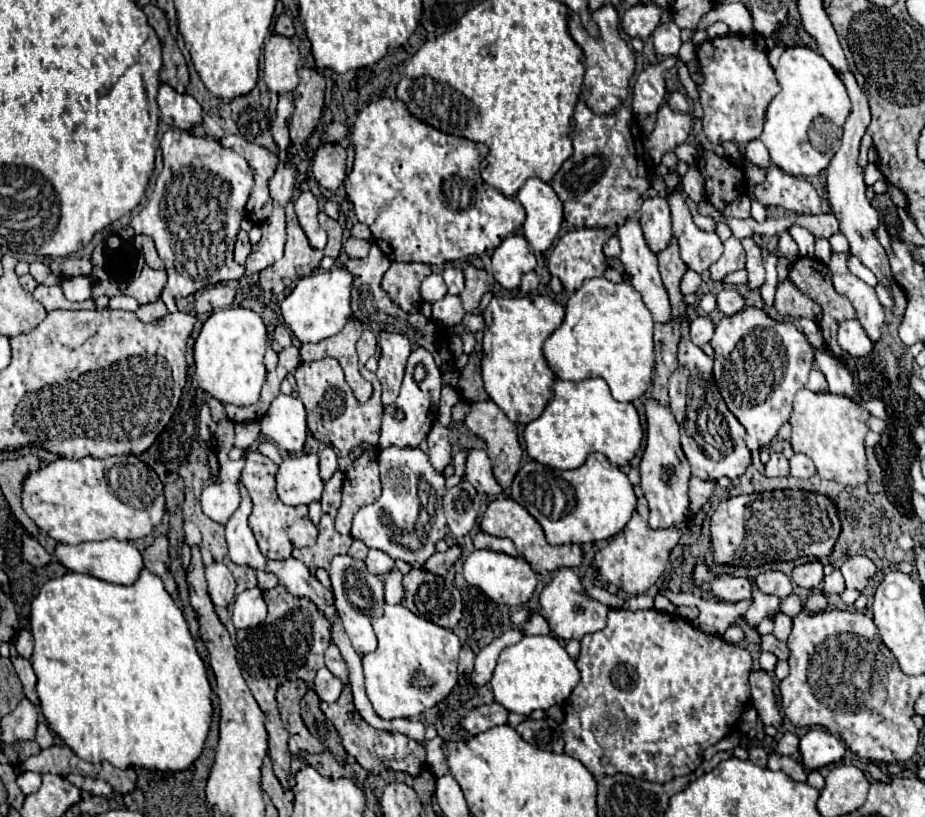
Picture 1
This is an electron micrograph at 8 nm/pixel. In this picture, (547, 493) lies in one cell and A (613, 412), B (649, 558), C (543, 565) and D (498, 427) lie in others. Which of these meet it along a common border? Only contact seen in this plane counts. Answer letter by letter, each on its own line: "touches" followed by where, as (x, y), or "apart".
A: touches (580, 465)
B: touches (626, 523)
C: touches (540, 524)
D: touches (514, 477)

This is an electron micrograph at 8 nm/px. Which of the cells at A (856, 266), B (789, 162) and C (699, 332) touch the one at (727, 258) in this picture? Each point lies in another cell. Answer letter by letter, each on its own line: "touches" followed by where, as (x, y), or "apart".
A: apart
B: apart
C: apart

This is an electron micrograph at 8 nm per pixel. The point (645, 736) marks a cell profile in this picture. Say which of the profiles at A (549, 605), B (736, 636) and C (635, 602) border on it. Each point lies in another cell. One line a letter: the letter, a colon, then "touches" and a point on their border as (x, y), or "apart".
A: touches (597, 630)
B: touches (728, 642)
C: touches (638, 609)

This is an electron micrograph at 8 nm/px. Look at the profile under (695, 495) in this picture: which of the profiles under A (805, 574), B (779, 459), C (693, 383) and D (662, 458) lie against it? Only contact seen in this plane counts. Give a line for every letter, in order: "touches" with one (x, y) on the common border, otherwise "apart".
A: apart
B: apart
C: touches (703, 478)
D: touches (688, 497)

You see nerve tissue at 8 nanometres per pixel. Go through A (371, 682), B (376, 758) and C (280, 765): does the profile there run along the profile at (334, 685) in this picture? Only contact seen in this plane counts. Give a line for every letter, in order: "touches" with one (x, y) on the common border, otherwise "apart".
A: apart
B: touches (337, 698)
C: touches (315, 675)

